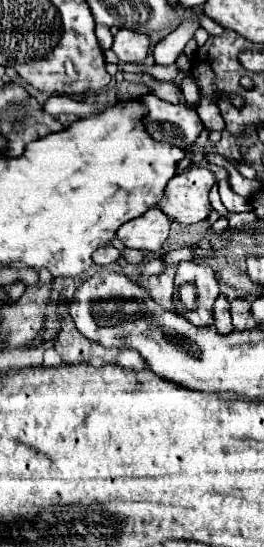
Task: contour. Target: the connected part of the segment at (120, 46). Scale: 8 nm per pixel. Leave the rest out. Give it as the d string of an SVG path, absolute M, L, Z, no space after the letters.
M120 29L114 35L114 45L112 51L118 55L122 63L140 63L146 59L150 49L150 37L146 33L130 31L130 29Z

